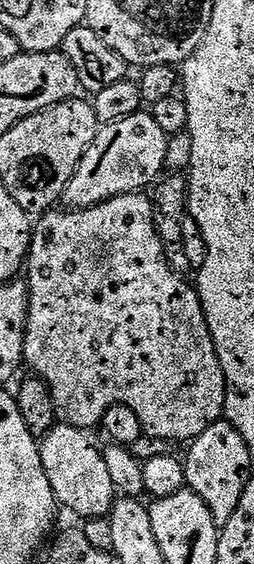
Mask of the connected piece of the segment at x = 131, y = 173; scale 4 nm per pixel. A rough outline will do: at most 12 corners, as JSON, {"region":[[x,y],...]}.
{"region":[[147,110],[98,125],[63,198],[150,187],[167,133]]}

